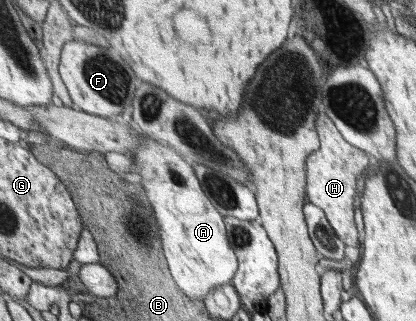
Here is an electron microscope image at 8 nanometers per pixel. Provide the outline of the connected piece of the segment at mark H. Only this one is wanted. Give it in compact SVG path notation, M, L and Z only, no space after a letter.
M321 113L317 119L322 146L307 158L307 202L324 209L337 235L346 245L358 248L361 239L355 223L355 197L359 193L359 179L371 163L370 154L351 145L337 124L325 113Z

